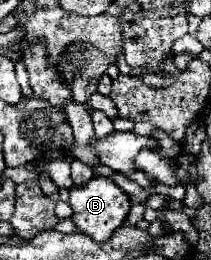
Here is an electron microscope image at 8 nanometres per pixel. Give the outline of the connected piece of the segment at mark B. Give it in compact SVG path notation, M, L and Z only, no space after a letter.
M102 176L92 178L84 186L72 186L70 188L70 202L68 204L70 204L72 212L74 212L72 214L72 222L76 224L78 232L90 236L96 242L110 240L114 230L124 224L126 214L130 210L128 196L110 178L102 178Z

